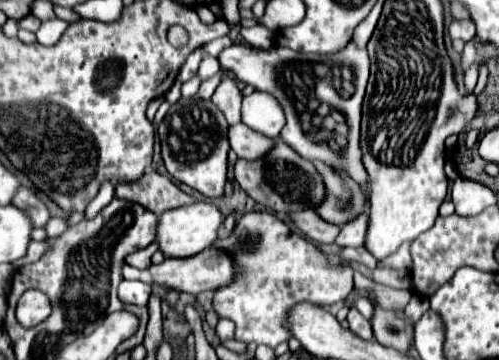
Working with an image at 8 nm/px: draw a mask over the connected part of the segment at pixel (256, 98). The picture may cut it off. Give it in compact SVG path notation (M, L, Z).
M259 90L249 96L243 96L241 120L243 124L267 138L277 138L281 128L285 126L285 114L279 102L271 94Z

